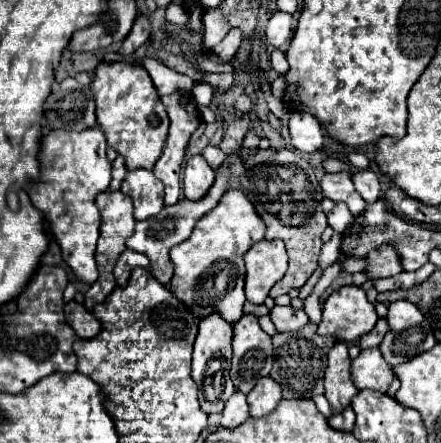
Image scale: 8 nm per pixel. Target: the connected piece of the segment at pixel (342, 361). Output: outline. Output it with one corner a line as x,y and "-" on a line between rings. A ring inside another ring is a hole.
337,341
329,351
329,363
325,369
325,397
331,405
333,413
341,413
351,405
351,399
359,393
359,389
351,381
351,359
347,353
347,345

